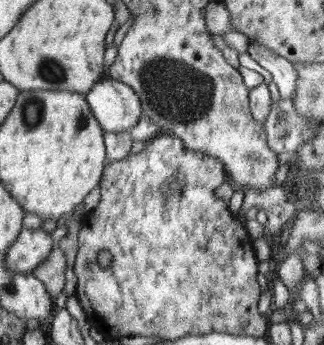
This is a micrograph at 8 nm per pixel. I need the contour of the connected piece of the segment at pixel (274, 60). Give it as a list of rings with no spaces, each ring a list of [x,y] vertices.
[[[259,42],[249,43],[248,52],[261,67],[273,75],[272,82],[277,85],[281,99],[293,100],[298,80],[294,64]]]

